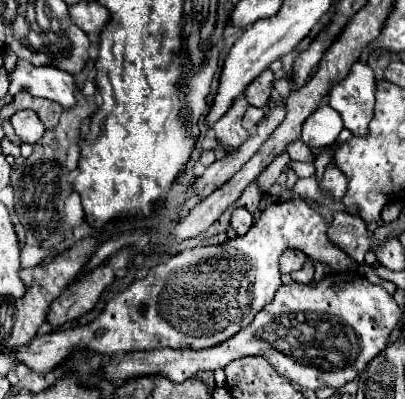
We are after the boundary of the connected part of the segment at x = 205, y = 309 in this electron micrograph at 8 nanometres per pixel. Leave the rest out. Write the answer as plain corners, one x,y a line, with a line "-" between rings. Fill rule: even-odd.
304,198
276,200
260,212
258,222
254,222
252,228
244,236
228,238
224,244
216,244
216,246
186,248
174,254
166,262
150,268
146,278
134,282
128,290
114,296
106,304
106,308
96,316
96,320
92,320
90,324
68,328
68,330
58,330
58,332
50,332
40,338
34,338
28,346
18,348
16,358
28,368
32,368
34,372
50,372
52,368
60,366
74,350
86,350
90,354
112,356
120,352
154,350
154,348
204,350
204,348
222,344
224,340
240,332
244,326
248,326
252,318
256,316
256,312
260,312
274,298
274,292
280,288
278,260
284,254
284,250
296,248
304,252
308,258
330,266
334,272
350,272
358,268
356,260
352,260
344,250
340,250
334,242
330,242
326,232
328,232
326,220
308,204
308,200

